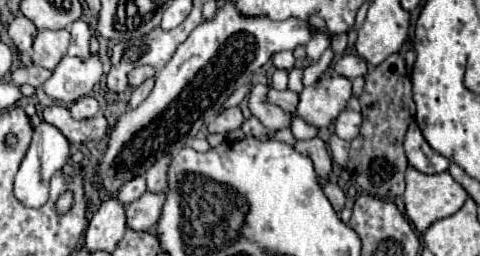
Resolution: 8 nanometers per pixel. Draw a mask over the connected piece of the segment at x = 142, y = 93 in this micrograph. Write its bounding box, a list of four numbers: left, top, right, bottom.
[128,79,154,109]

